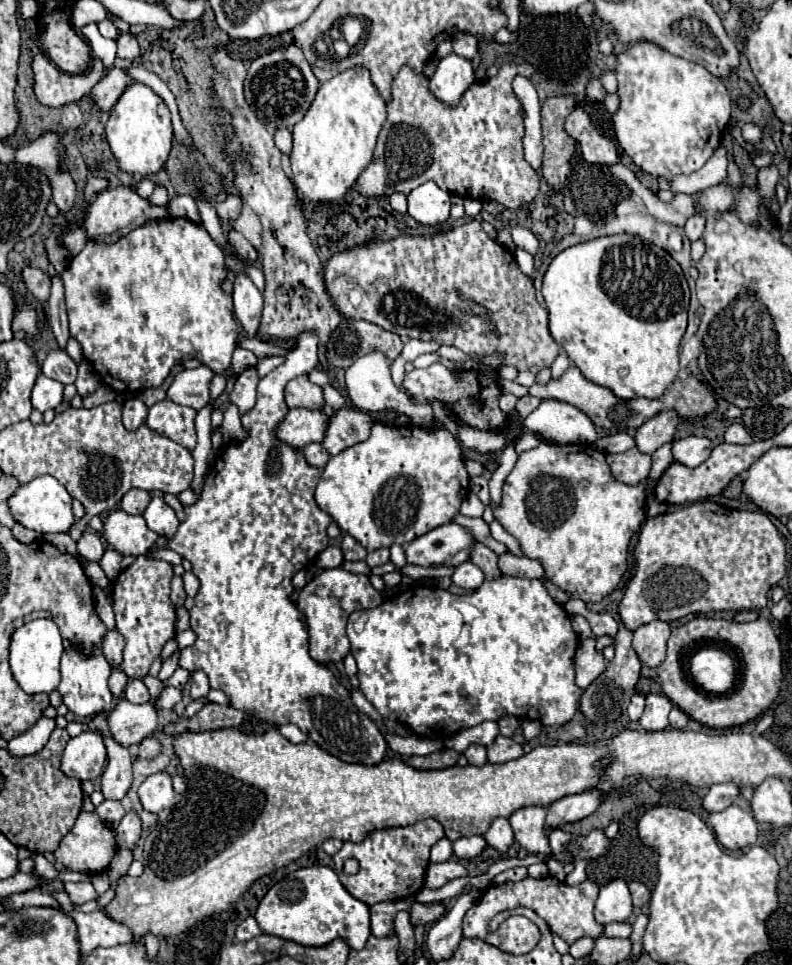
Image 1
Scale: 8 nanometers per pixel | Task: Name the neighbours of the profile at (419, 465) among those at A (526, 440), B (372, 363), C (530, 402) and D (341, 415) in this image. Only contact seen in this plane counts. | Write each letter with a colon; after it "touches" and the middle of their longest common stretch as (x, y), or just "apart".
A: apart
B: touches (421, 426)
C: apart
D: touches (355, 443)

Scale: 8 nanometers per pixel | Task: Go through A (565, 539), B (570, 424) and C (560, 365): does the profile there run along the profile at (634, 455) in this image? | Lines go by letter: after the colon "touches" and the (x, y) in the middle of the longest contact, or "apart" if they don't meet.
A: touches (619, 479)
B: apart
C: apart

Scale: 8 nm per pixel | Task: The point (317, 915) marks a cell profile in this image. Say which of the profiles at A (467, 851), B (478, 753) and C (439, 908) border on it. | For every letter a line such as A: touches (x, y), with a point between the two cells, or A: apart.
A: apart
B: apart
C: apart

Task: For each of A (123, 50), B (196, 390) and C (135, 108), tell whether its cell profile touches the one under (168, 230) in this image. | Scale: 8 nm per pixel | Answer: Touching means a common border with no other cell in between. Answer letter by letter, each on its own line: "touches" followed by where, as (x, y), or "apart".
A: apart
B: touches (209, 367)
C: apart

